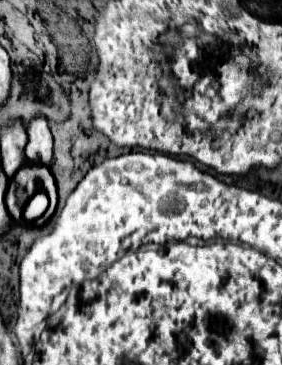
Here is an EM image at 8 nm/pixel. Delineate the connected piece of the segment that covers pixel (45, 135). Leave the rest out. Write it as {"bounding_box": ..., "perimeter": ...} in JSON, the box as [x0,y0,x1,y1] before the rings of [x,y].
{"bounding_box":[25,118,53,166],"perimeter":[[[37,118],[27,126],[27,134],[29,134],[29,142],[25,148],[27,160],[33,164],[45,164],[49,166],[53,160],[53,136],[49,132],[47,120],[45,118]]]}

